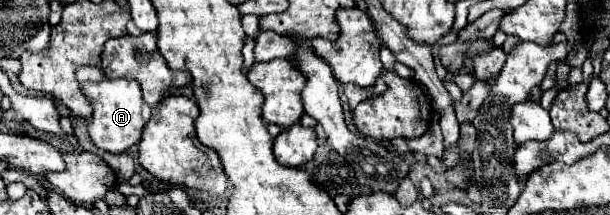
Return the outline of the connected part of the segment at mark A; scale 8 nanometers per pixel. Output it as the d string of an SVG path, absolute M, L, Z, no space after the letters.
M104 78L102 82L82 84L82 90L86 98L92 100L92 106L94 106L88 134L100 150L120 154L120 152L126 152L132 144L138 144L140 132L144 128L144 120L142 120L142 94L140 94L140 86L136 80Z

